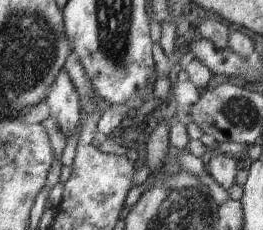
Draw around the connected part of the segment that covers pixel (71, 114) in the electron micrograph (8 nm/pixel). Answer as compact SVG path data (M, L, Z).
M62 69L58 72L52 90L46 98L52 121L67 140L76 133L79 127L79 97L69 75Z

